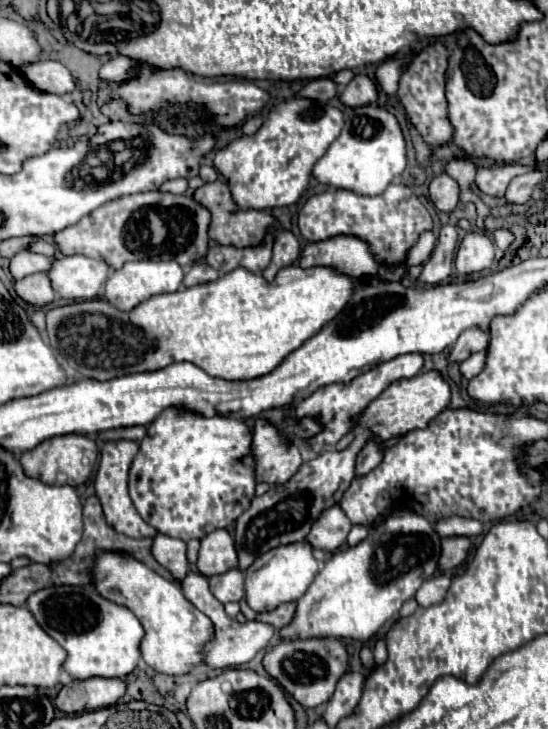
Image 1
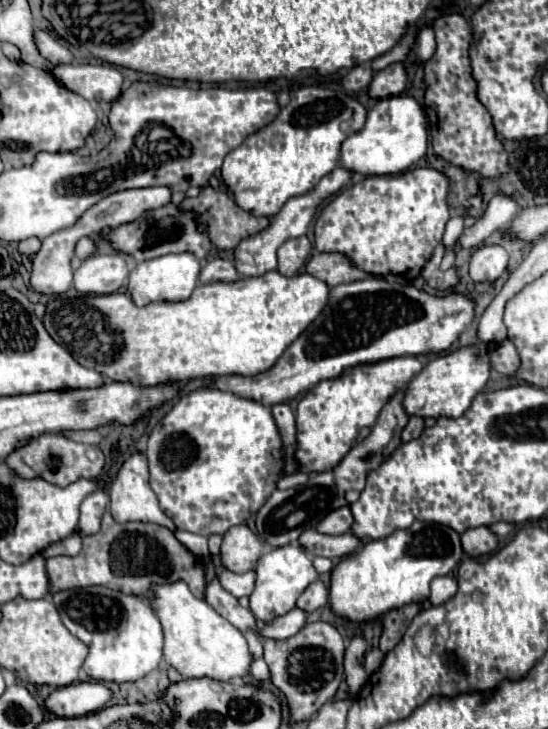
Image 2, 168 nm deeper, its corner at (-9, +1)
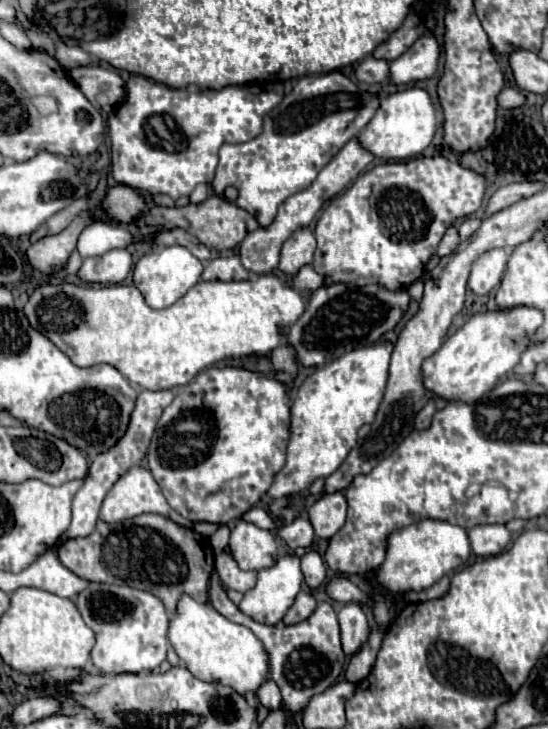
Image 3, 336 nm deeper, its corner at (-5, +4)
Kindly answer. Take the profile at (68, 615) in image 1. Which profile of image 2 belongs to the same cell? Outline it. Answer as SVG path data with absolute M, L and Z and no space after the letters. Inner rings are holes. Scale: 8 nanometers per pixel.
M83 587L59 591L51 597L63 625L89 647L83 671L95 681L133 683L143 679L161 663L163 631L151 605L135 595L107 587Z

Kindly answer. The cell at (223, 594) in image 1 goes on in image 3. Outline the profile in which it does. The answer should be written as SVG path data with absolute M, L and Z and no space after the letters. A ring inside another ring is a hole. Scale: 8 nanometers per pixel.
M221 552L215 558L215 570L217 570L219 578L223 580L223 584L227 588L231 588L231 590L247 592L257 582L257 572L245 572L245 570L241 570L229 552Z

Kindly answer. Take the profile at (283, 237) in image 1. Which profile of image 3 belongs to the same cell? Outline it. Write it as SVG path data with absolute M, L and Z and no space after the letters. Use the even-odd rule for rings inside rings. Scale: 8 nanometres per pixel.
M309 228L297 230L297 232L283 244L279 268L281 268L285 274L295 276L301 266L311 264L315 248L317 248L317 242L315 242L313 232L311 232Z

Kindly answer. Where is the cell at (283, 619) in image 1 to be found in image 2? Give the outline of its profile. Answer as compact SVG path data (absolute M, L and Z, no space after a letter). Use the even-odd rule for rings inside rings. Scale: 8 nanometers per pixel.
M321 581L311 583L297 599L297 607L305 609L307 613L313 613L315 609L323 607L327 603L327 585L323 585Z

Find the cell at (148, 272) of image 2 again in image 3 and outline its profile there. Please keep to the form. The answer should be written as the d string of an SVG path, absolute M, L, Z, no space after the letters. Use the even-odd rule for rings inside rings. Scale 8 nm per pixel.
M167 246L145 254L137 264L133 272L133 284L141 290L145 302L151 308L167 308L175 304L191 286L195 286L201 280L203 264L183 246Z

